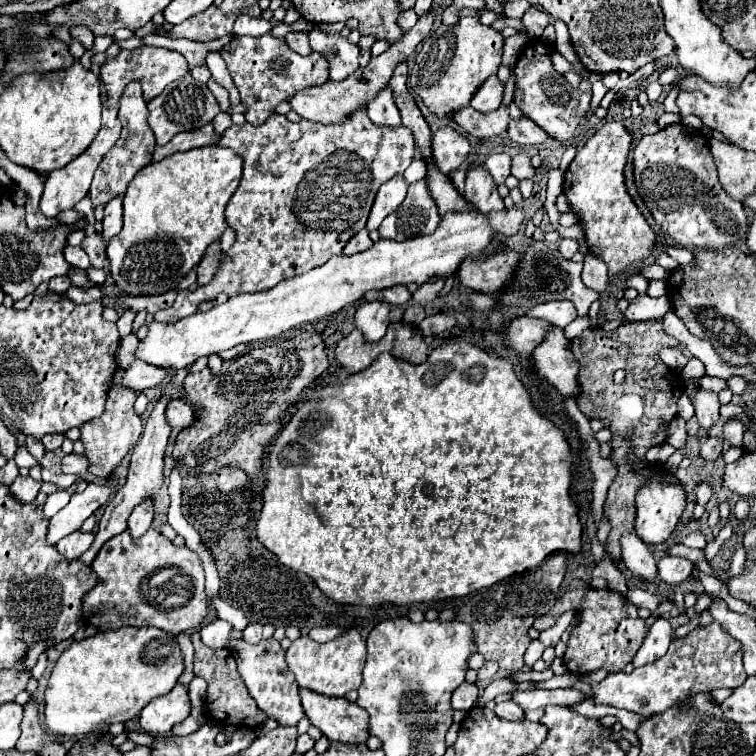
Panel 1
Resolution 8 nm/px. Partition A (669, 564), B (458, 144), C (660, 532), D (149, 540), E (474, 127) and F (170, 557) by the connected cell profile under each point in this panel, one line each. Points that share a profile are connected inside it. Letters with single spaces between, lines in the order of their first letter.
A
B
C
D F
E

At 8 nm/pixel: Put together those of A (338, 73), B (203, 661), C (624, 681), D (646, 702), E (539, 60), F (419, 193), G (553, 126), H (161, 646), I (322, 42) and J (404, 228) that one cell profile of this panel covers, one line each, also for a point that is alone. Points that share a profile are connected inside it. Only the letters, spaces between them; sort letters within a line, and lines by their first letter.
A I
B
C D
E G
F J
H

